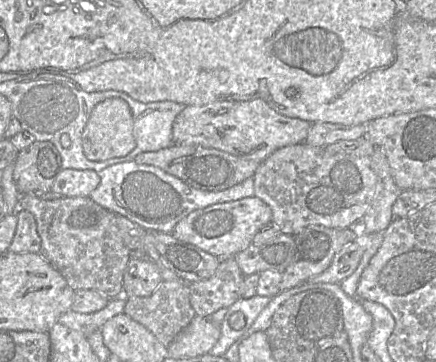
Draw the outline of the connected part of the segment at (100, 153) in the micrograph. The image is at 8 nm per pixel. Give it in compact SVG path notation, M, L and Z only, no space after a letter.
M109 98L92 110L82 133L83 153L91 161L105 161L128 155L136 146L133 118L129 105L121 98Z

